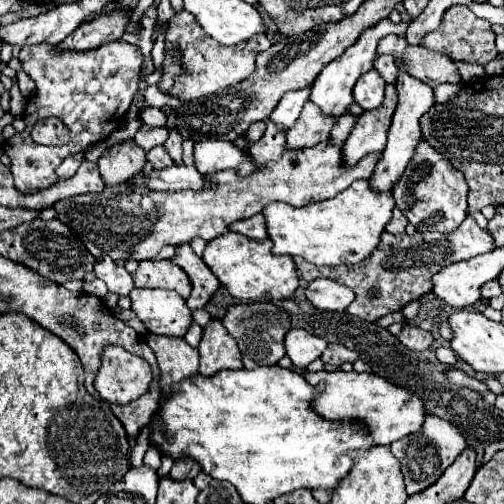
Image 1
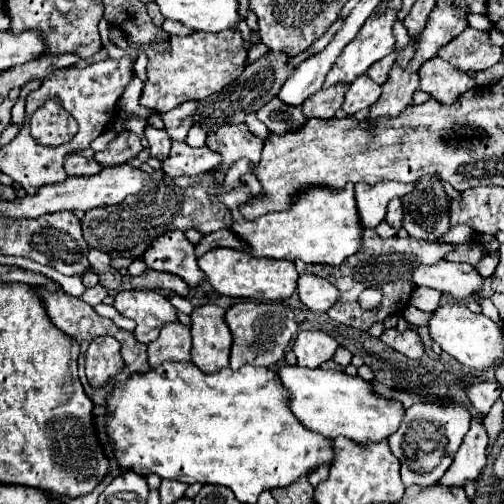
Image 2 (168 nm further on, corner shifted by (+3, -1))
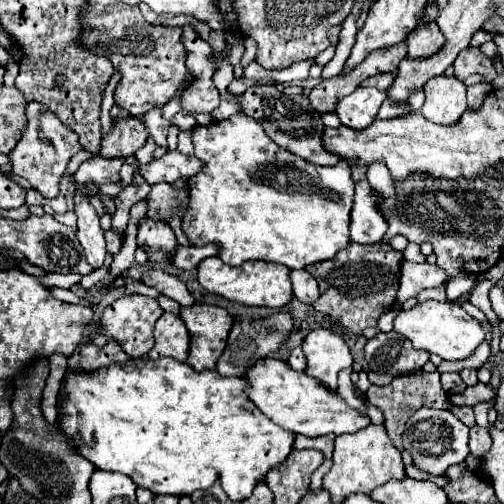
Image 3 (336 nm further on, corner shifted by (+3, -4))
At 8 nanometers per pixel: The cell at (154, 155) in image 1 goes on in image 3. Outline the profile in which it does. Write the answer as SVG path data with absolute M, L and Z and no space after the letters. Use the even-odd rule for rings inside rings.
M160 108L150 110L148 114L144 114L142 122L144 122L144 126L146 126L148 136L156 142L156 146L166 148L166 136L168 136L168 126L170 126L170 122L162 120L162 116L160 116Z

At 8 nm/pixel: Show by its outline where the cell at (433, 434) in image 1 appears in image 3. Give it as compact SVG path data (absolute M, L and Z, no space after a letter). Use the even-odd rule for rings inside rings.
M420 408L406 422L406 430L402 434L402 446L410 452L416 468L432 476L444 476L450 466L462 464L464 458L468 456L468 426L462 420L458 420L450 410ZM420 448L432 448L432 456L424 454Z

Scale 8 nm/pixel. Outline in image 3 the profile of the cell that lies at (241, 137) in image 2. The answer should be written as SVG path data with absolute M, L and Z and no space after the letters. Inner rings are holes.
M230 116L210 126L192 128L194 154L204 160L204 170L188 180L190 208L182 218L182 228L192 244L220 244L220 258L230 266L246 260L264 260L284 264L288 268L306 268L322 260L334 258L350 244L348 226L354 198L354 182L348 178L348 166L316 166L300 156L276 146L260 122L250 116Z

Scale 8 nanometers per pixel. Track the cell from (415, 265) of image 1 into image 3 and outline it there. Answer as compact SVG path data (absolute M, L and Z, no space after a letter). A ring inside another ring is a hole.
M386 242L376 244L350 244L348 250L340 250L336 258L328 262L316 262L306 270L318 280L320 298L314 308L334 322L338 322L346 332L362 334L364 328L376 326L378 318L392 310L396 302L396 292L400 286L402 252L394 250Z

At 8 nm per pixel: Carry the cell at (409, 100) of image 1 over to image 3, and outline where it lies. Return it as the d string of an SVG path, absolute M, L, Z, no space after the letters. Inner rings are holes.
M356 184L354 208L350 214L350 240L358 244L374 244L380 242L384 232L388 230L388 222L384 220L378 208L378 194L366 184Z

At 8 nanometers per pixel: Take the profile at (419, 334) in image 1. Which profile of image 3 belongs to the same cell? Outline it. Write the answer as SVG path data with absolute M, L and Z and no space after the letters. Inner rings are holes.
M378 332L364 346L364 358L374 372L408 372L420 370L428 358L428 350L416 350L408 338L398 332Z

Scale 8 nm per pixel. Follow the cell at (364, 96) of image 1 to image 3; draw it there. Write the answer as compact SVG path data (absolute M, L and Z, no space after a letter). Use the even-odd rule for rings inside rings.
M356 88L350 96L342 98L336 106L340 122L344 126L362 130L372 124L374 116L378 114L380 104L386 100L386 92L376 88Z

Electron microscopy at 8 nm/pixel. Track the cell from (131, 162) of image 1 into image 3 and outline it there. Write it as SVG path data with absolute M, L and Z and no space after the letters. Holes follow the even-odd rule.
M120 118L116 120L114 130L102 138L100 156L104 158L128 158L148 140L148 132L144 130L142 120L136 118Z

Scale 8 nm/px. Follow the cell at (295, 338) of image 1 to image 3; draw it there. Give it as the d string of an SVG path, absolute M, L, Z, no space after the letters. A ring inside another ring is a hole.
M316 328L304 342L302 352L306 356L306 374L324 382L324 386L336 390L336 376L342 368L352 366L352 354L344 338L336 332Z

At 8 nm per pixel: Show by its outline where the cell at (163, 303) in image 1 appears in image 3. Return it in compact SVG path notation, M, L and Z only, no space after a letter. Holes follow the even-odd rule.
M130 294L124 296L116 302L112 302L106 310L104 316L100 320L102 324L102 332L94 338L94 342L108 342L108 338L114 338L126 354L130 354L132 358L142 358L148 354L148 350L154 346L154 324L156 320L162 316L162 308L154 298L148 296L140 296L140 294Z

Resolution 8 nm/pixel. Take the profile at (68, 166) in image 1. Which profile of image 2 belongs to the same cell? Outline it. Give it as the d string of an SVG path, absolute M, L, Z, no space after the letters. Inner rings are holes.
M70 155L64 161L64 169L68 175L94 175L100 171L100 163L96 159L84 159L80 155Z

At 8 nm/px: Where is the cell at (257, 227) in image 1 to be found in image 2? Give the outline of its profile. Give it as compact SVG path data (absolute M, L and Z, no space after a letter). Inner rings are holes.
M220 229L220 231L214 231L210 235L204 235L200 239L200 243L196 245L196 257L202 257L206 251L210 249L216 249L216 247L228 247L228 249L244 249L244 243L232 235L230 229Z

